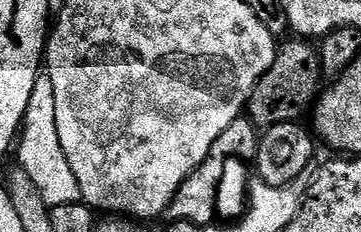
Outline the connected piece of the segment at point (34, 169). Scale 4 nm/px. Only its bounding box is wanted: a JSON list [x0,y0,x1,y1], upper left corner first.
[18,74,81,209]

